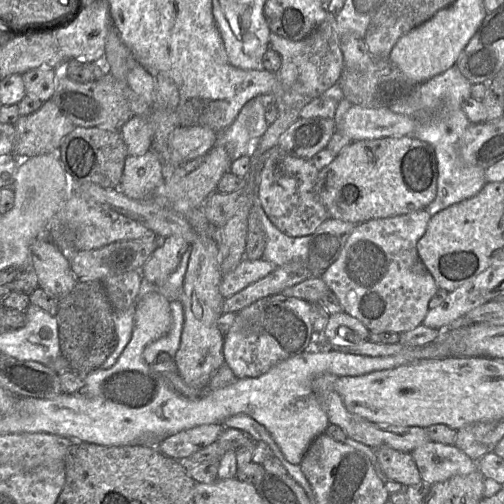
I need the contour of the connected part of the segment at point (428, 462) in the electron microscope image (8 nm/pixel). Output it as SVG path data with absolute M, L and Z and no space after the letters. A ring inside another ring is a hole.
M428 442L414 449L411 455L417 465L422 481L430 485L446 481L456 475L468 475L478 471L476 462L454 445Z

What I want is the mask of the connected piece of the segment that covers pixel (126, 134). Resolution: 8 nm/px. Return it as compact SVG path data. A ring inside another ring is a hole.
M148 116L132 117L120 128L128 156L140 156L151 149L153 126Z

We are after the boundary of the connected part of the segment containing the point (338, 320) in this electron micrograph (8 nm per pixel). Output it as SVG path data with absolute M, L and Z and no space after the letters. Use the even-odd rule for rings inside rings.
M342 311L330 315L323 334L331 347L335 348L356 345L367 340L371 332L360 320Z

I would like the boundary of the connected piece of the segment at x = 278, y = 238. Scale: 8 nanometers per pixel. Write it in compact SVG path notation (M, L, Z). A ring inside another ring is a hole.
M259 190L253 205L257 210L266 236L262 259L272 262L277 267L292 261L303 261L307 264L311 235L292 237L282 233L264 212L259 200Z

